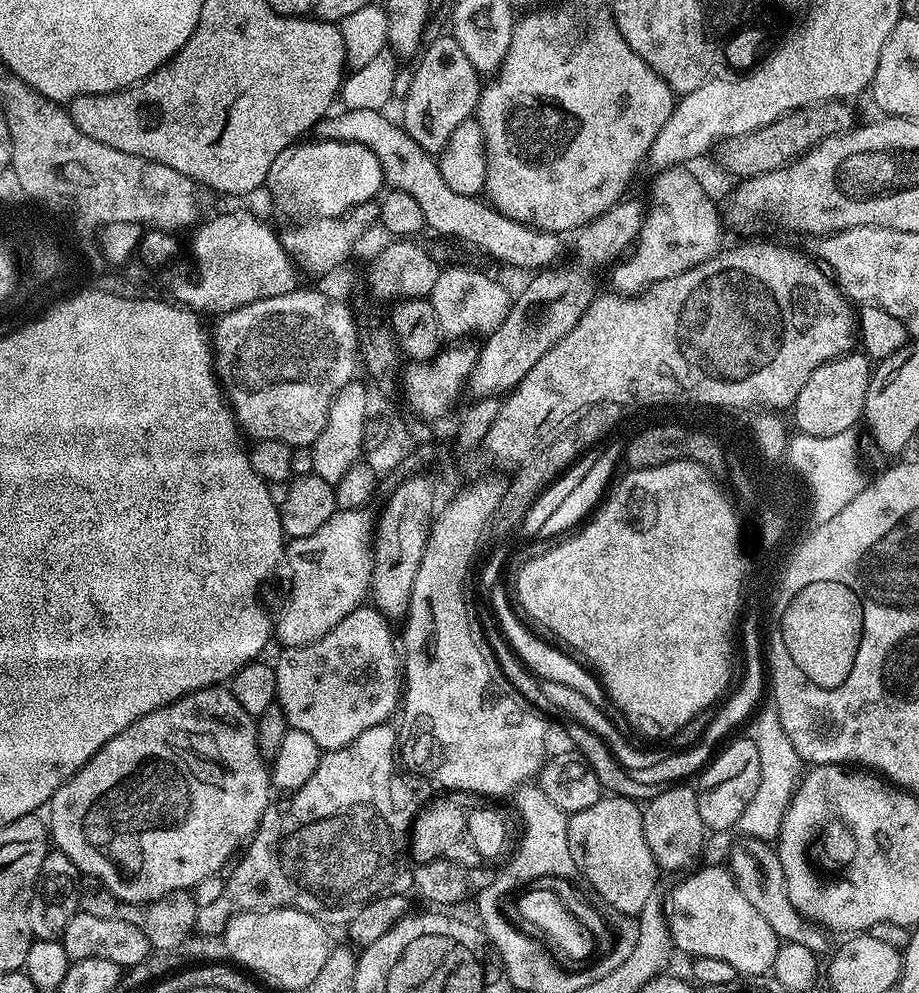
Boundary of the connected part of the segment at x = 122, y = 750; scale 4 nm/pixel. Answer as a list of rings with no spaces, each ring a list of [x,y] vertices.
[[[213,686],[192,692],[188,696],[182,696],[173,704],[167,704],[138,718],[133,724],[126,726],[126,730],[122,730],[122,734],[110,738],[110,742],[106,742],[106,746],[102,746],[102,750],[98,750],[98,754],[90,757],[53,794],[46,808],[46,813],[48,812],[46,823],[55,851],[66,854],[66,858],[70,858],[70,862],[74,862],[77,873],[93,876],[95,880],[102,881],[119,900],[125,900],[131,904],[149,904],[152,900],[161,900],[171,892],[195,889],[195,884],[210,879],[228,859],[231,861],[256,833],[256,827],[260,824],[262,814],[268,809],[270,803],[268,791],[271,788],[274,788],[274,784],[270,779],[269,765],[266,763],[264,755],[258,750],[255,719],[250,714],[246,714],[246,710],[242,710],[242,706],[238,706],[238,702],[234,702],[231,691],[227,687]]]

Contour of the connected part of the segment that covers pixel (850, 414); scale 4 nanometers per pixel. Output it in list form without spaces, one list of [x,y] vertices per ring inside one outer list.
[[[853,350],[818,366],[818,370],[814,370],[810,378],[806,378],[806,386],[802,386],[796,399],[796,428],[806,435],[818,436],[855,429],[864,415],[864,403],[873,371],[873,365],[860,350]]]

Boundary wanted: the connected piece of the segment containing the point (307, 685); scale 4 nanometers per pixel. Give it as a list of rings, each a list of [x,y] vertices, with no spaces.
[[[374,606],[355,608],[330,634],[326,634],[318,642],[310,642],[306,646],[284,648],[281,656],[274,660],[276,669],[276,698],[288,719],[289,728],[302,730],[302,734],[310,734],[314,742],[322,750],[341,748],[362,730],[370,730],[370,726],[389,723],[393,718],[392,711],[397,711],[402,700],[402,668],[398,663],[398,644],[392,641],[388,617],[383,616]]]

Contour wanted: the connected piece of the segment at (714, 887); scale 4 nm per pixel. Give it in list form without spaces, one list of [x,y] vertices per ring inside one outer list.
[[[727,867],[691,872],[670,889],[664,902],[664,917],[673,945],[679,951],[681,948],[688,958],[730,962],[741,977],[767,977],[774,966],[774,954],[778,954],[782,943],[774,930],[770,930],[770,922],[750,906]]]

